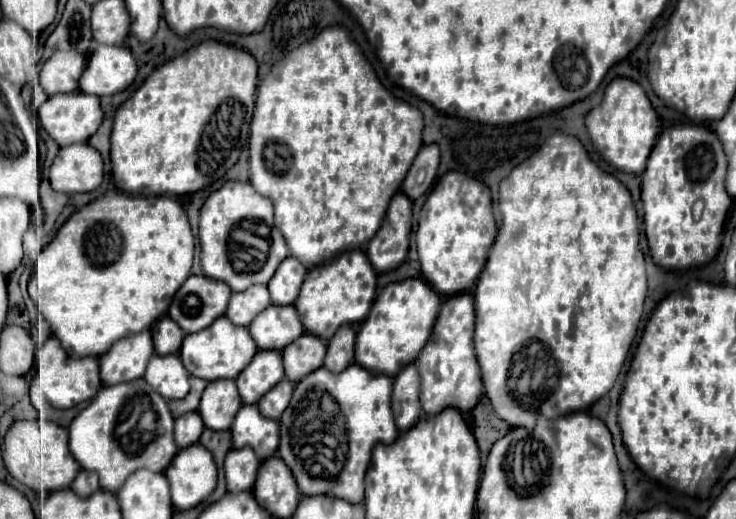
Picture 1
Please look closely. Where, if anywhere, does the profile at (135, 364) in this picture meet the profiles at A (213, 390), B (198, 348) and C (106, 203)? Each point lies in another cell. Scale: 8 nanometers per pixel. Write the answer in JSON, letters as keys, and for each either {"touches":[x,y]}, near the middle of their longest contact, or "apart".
{"A":"apart","B":"apart","C":{"touches":[121,339]}}

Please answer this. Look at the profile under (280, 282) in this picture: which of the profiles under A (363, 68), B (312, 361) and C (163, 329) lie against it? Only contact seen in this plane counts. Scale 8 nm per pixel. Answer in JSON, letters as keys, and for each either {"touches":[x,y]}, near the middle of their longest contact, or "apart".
{"A":{"touches":[299,261]},"B":"apart","C":"apart"}

